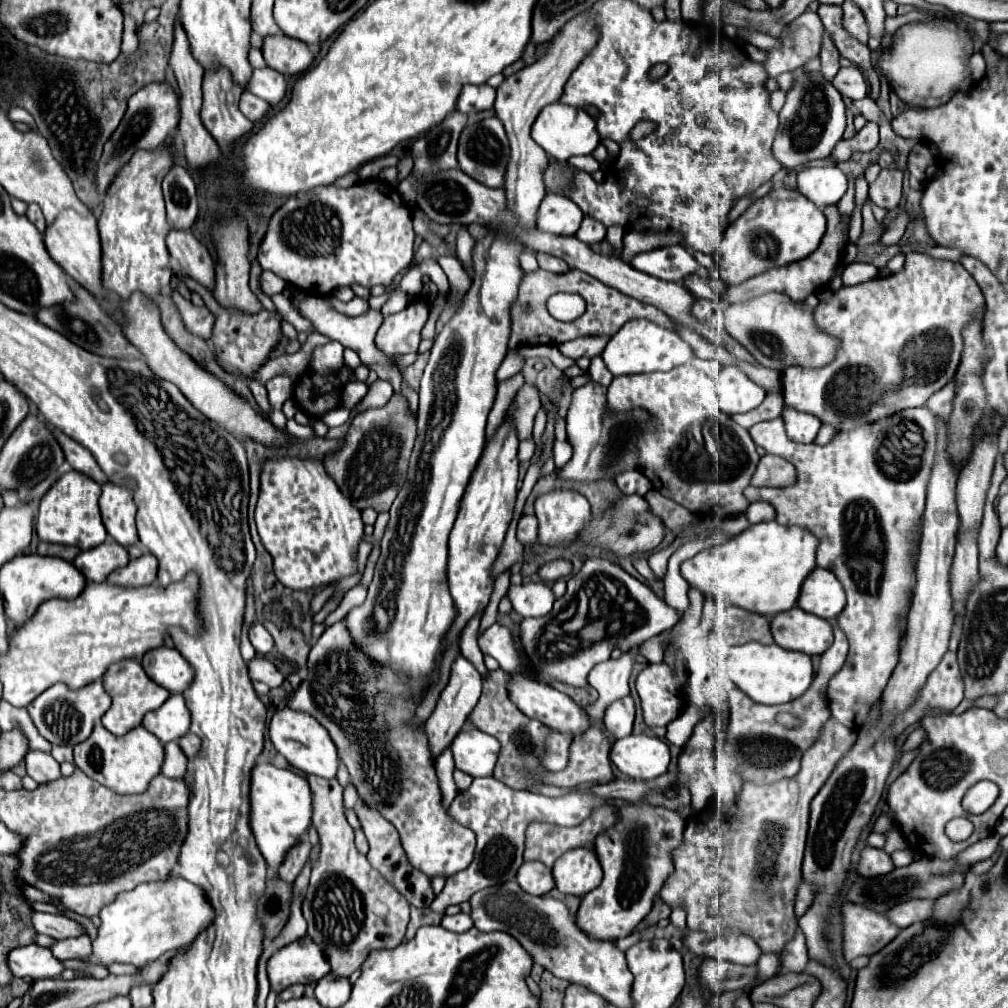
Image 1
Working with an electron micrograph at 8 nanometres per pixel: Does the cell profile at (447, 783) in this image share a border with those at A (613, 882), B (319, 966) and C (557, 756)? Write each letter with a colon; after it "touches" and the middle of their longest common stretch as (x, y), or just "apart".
A: apart
B: apart
C: apart

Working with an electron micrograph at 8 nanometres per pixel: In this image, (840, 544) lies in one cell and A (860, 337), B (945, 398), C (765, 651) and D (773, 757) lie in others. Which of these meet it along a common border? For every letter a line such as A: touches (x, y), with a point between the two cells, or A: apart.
A: touches (882, 417)
B: touches (930, 409)
C: apart
D: touches (840, 669)

